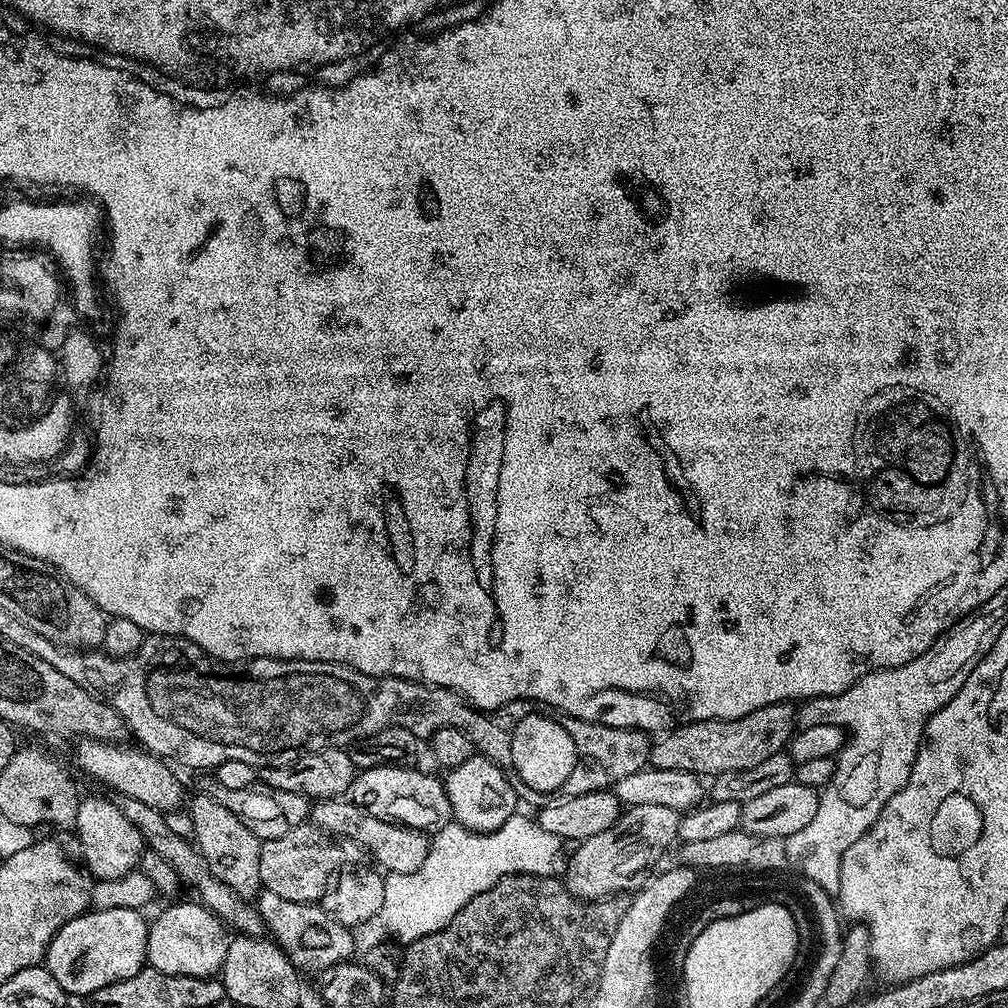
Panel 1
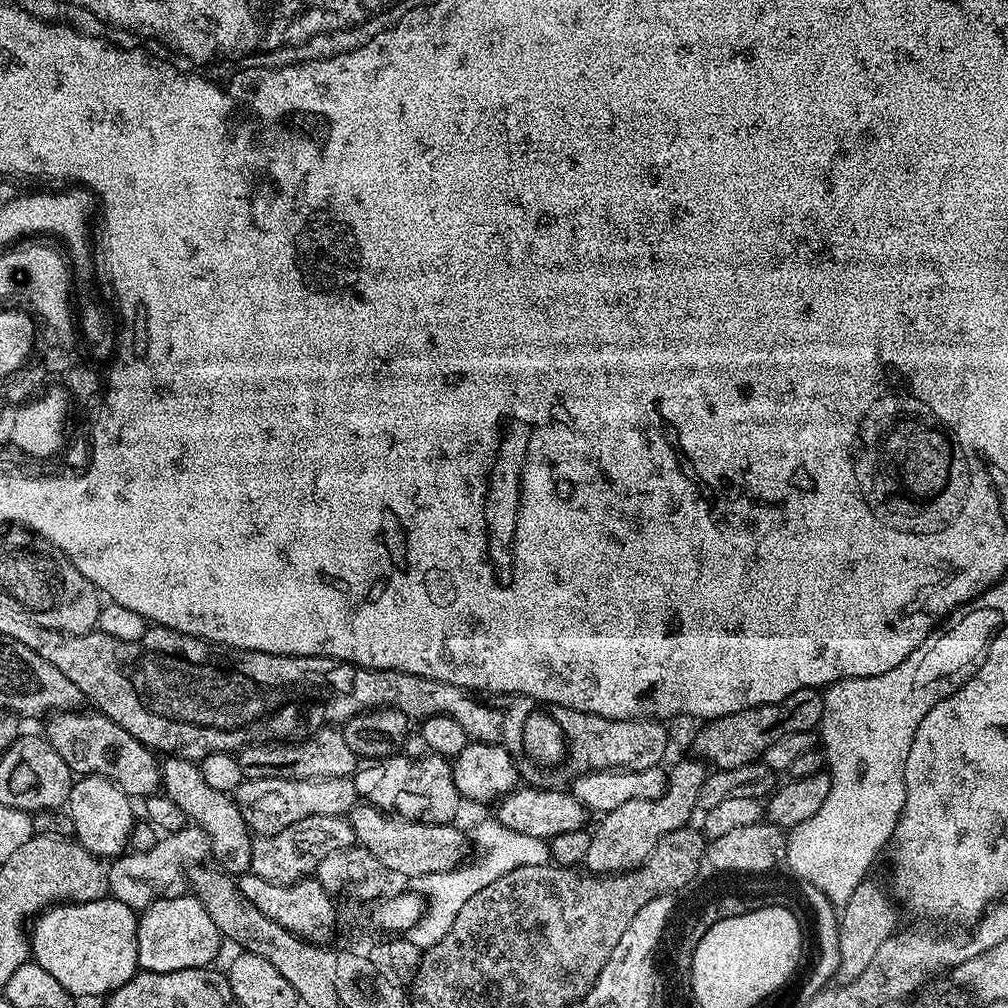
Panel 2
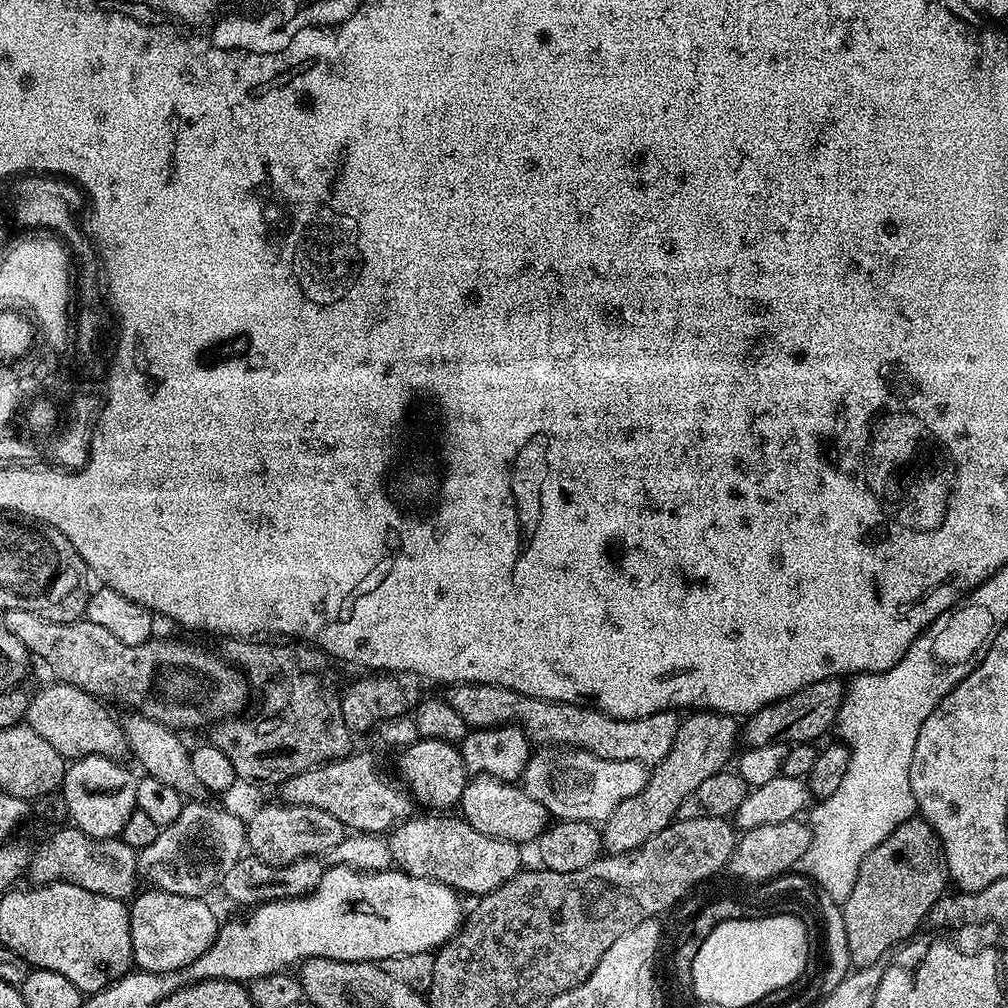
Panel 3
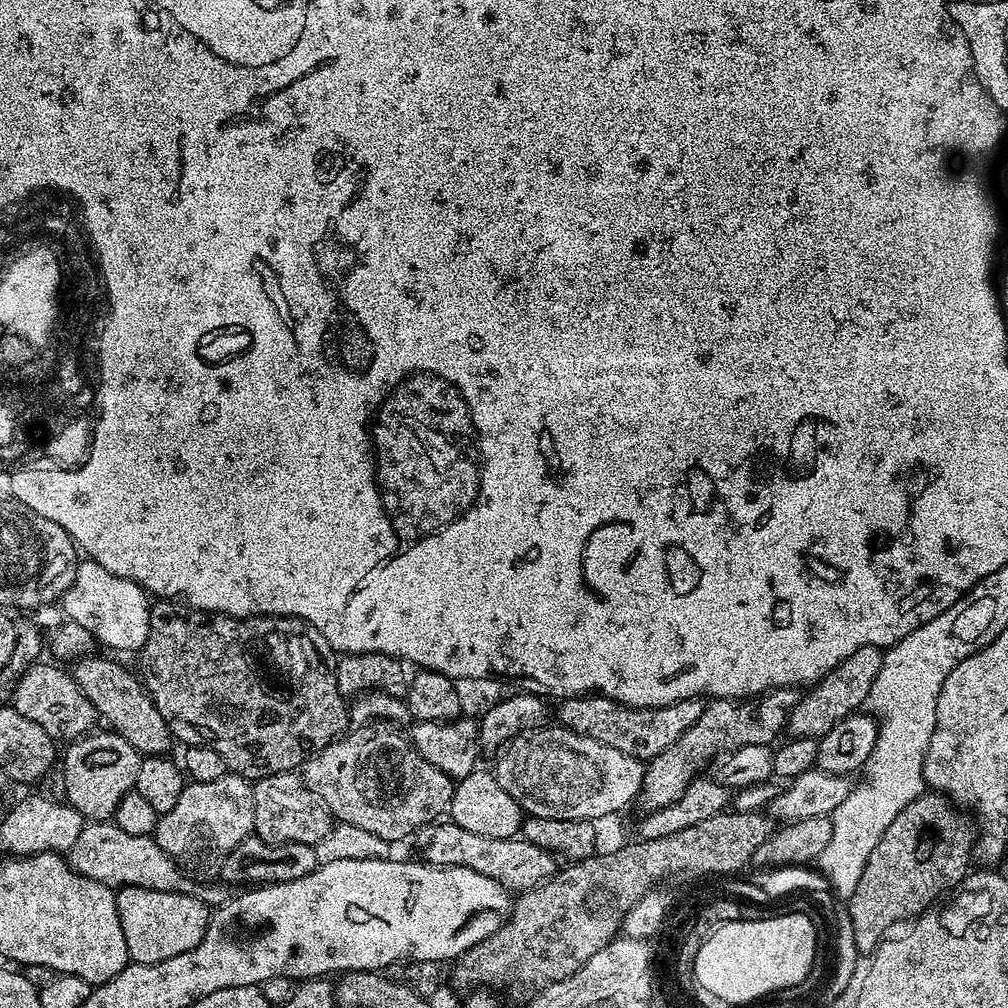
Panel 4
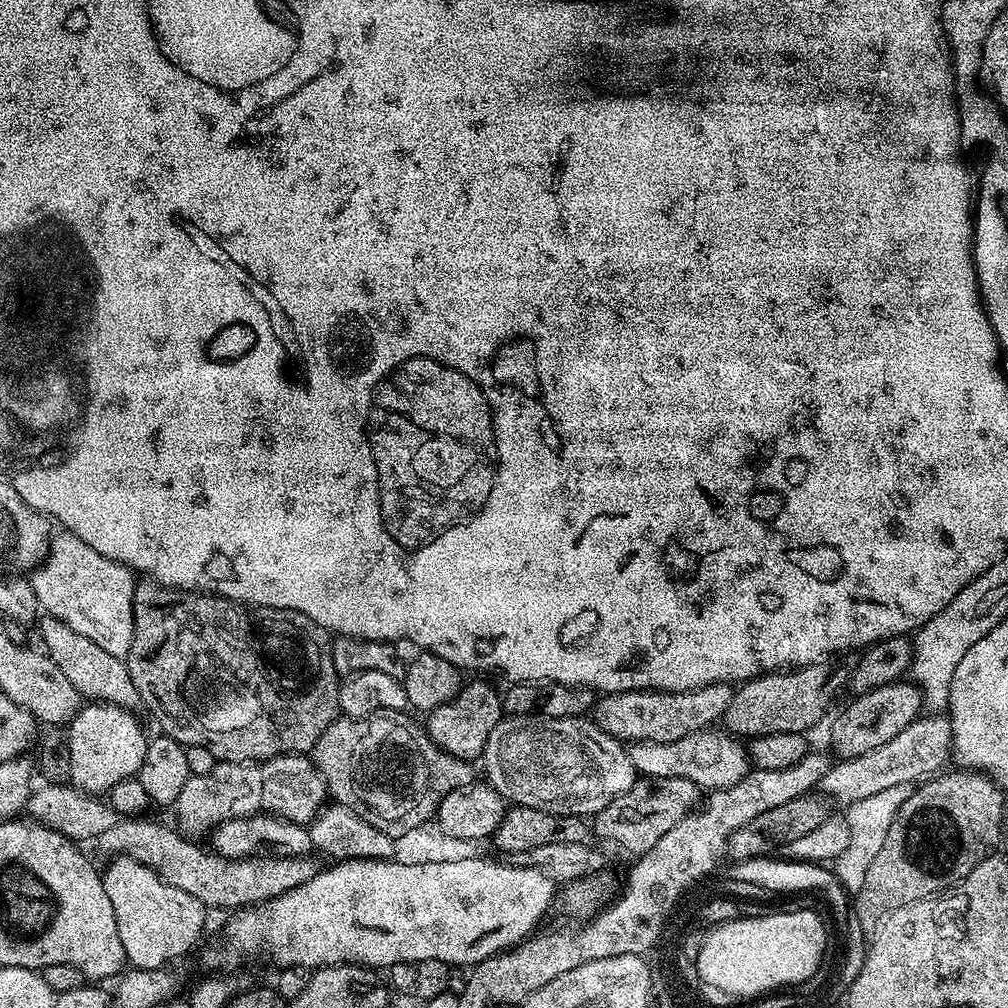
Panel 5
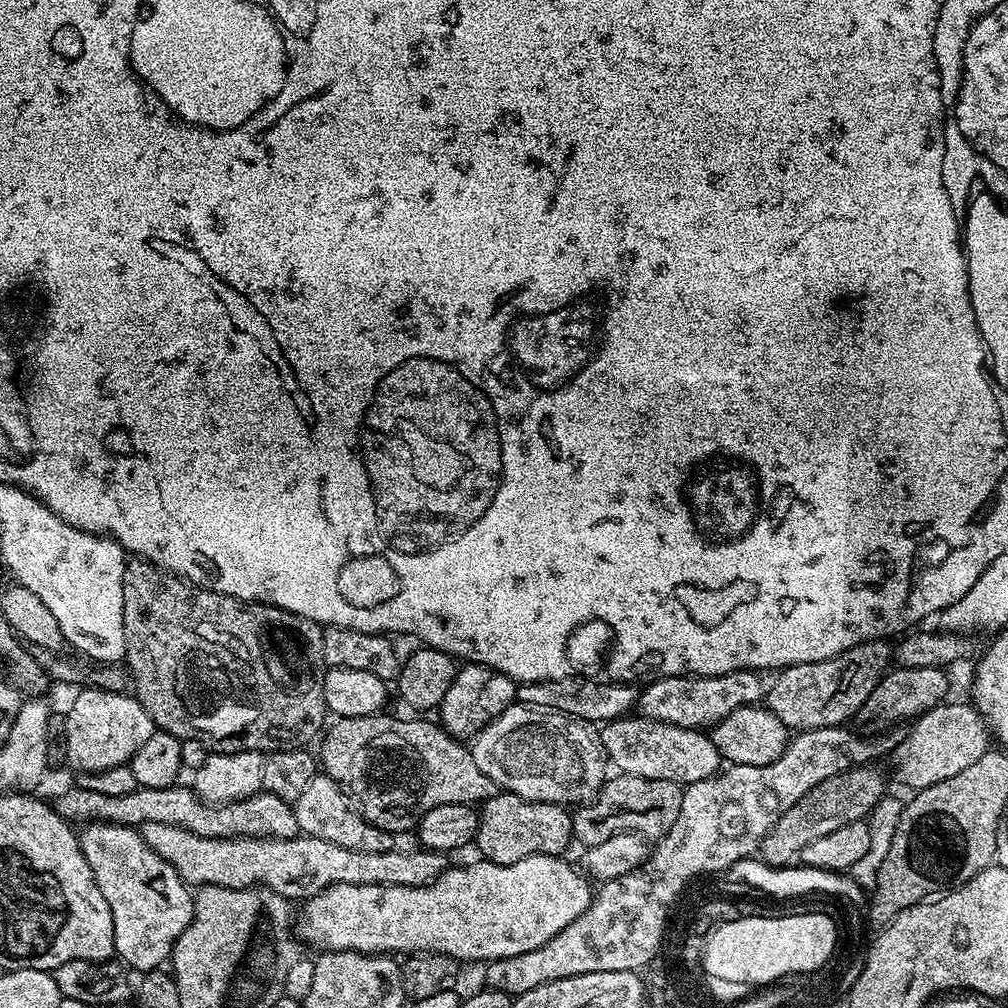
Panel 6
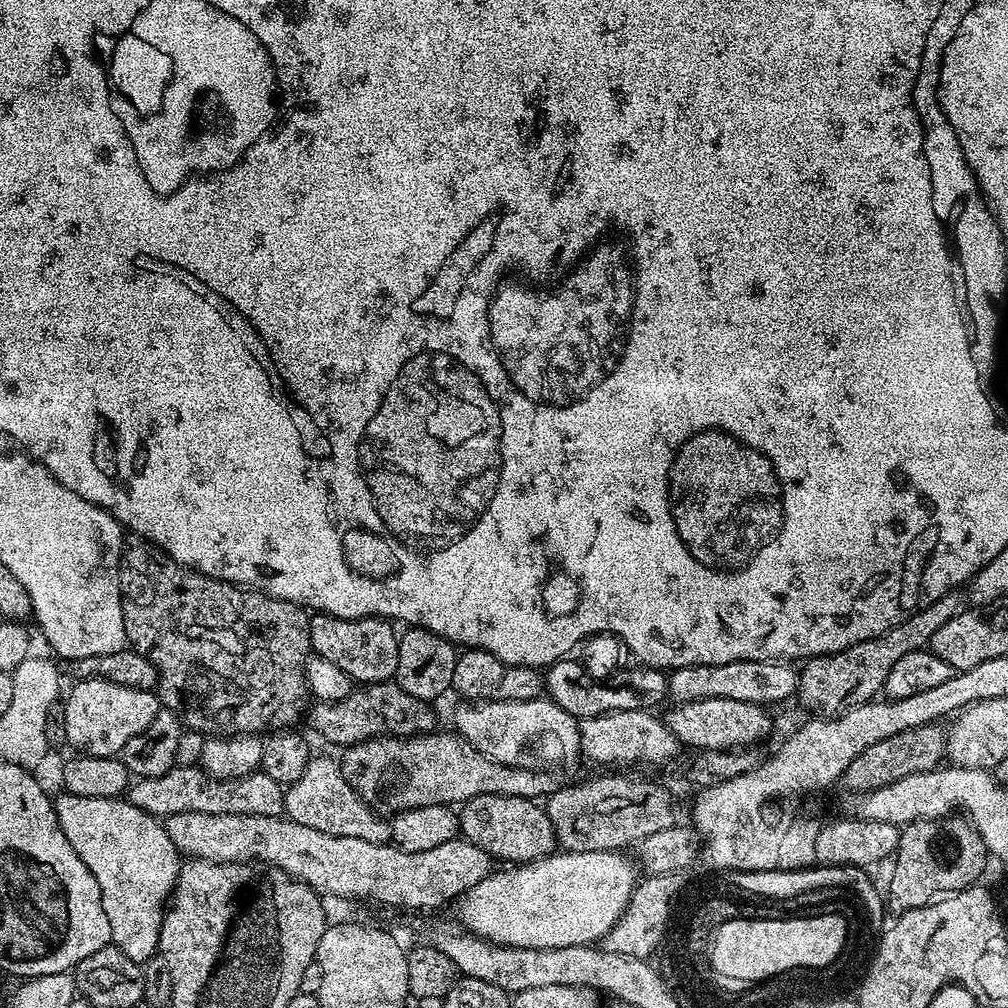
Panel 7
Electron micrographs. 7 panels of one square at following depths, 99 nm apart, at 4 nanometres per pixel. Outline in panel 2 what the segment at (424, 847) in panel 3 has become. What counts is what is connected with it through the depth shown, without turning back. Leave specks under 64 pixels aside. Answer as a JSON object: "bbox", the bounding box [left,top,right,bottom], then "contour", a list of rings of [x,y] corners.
{"bbox":[350,803,470,877],"contour":[[[365,803],[352,809],[350,819],[359,847],[370,850],[370,854],[374,854],[393,877],[442,874],[460,867],[470,856],[469,837],[456,828],[455,823],[423,824],[405,816],[382,812]]]}

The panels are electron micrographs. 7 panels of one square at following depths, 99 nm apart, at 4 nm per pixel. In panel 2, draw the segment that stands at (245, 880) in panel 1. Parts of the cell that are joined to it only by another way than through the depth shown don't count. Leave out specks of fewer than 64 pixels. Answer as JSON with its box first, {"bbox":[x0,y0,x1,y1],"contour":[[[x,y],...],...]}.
{"bbox":[160,755,253,877],"contour":[[[169,755],[160,770],[160,783],[163,795],[174,798],[178,806],[187,814],[189,821],[210,838],[211,859],[228,875],[239,877],[251,869],[253,833],[240,813],[240,807],[229,793],[213,790],[202,778],[199,763],[183,760],[181,756]]]}

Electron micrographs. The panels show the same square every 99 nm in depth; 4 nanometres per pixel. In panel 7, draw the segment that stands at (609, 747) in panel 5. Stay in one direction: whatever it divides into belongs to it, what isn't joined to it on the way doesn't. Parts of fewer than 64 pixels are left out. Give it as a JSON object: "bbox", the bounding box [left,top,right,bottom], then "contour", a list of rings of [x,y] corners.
{"bbox":[455,698,581,774],"contour":[[[547,698],[534,700],[485,700],[483,702],[464,702],[456,712],[455,731],[464,739],[469,740],[481,754],[499,764],[511,768],[533,768],[553,774],[559,768],[581,759],[580,726],[576,717],[566,714],[557,704]]]}

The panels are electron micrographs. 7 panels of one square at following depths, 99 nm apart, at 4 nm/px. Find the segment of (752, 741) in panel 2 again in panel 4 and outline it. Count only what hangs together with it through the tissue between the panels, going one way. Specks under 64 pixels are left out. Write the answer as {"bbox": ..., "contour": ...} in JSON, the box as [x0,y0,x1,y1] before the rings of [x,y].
{"bbox":[786,646,884,737],"contour":[[[862,646],[850,658],[846,658],[838,666],[834,666],[823,678],[807,689],[808,694],[797,699],[791,714],[788,716],[786,732],[789,737],[825,736],[838,722],[842,722],[857,710],[863,709],[868,702],[870,688],[878,672],[882,670],[884,652],[874,646]]]}

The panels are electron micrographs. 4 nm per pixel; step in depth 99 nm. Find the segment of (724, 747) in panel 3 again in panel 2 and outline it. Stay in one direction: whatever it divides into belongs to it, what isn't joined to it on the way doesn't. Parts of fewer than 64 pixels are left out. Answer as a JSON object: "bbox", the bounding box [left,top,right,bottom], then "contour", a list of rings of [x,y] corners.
{"bbox":[584,759,709,874],"contour":[[[699,759],[680,760],[668,772],[668,785],[663,795],[653,800],[635,800],[618,806],[618,810],[603,813],[601,822],[592,832],[590,850],[584,864],[593,874],[623,874],[645,864],[657,842],[666,834],[693,823],[692,815],[700,808],[700,795],[709,774]]]}

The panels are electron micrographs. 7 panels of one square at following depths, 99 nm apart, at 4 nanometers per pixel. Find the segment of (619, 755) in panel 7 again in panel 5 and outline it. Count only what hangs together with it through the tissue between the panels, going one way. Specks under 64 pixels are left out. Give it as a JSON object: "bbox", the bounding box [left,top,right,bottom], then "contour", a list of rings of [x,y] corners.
{"bbox":[628,730,750,790],"contour":[[[705,730],[695,732],[678,742],[636,742],[628,748],[628,757],[637,773],[644,778],[686,777],[702,790],[729,788],[742,782],[750,771],[750,757],[747,747],[739,744],[735,735],[727,731]]]}

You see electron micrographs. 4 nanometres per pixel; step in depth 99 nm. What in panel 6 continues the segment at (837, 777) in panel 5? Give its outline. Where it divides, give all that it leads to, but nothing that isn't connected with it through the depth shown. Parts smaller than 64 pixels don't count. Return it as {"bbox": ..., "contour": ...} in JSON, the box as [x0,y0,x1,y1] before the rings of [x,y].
{"bbox":[894,702,990,790],"contour":[[[941,702],[929,712],[923,712],[911,725],[910,731],[905,735],[904,741],[894,749],[896,756],[896,776],[911,790],[919,790],[926,786],[934,786],[934,782],[942,782],[946,778],[952,778],[954,774],[960,774],[966,770],[966,766],[978,762],[982,754],[989,751],[990,728],[983,716],[976,711],[971,703],[948,704]]]}

